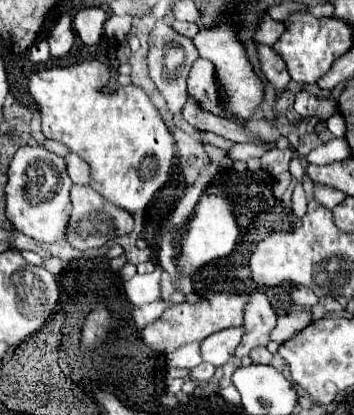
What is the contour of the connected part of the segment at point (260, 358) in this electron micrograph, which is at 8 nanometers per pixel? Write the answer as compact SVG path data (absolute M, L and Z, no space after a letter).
M259 346L259 348L255 348L255 350L251 350L251 360L255 362L255 364L269 364L271 360L273 360L273 354L265 348L265 346Z

